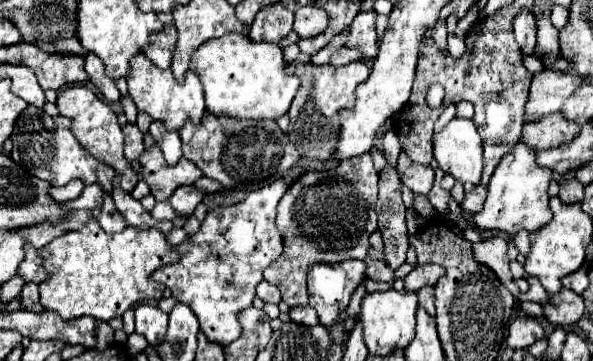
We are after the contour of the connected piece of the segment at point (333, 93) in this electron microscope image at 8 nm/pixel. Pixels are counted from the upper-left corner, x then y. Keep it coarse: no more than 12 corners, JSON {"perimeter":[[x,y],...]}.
{"perimeter":[[363,61],[295,65],[301,87],[289,109],[299,155],[329,161],[339,111],[367,81]]}

